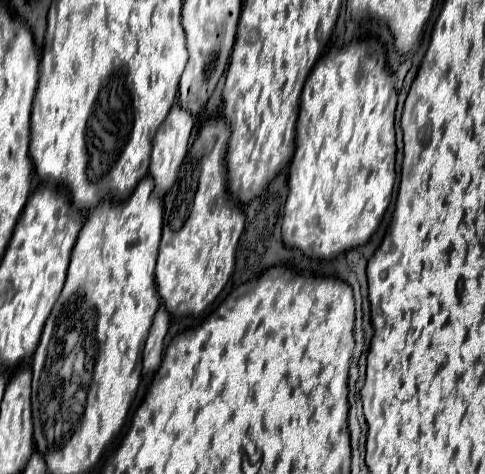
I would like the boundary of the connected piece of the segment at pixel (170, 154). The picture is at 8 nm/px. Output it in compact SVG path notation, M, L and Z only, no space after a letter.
M175 102L153 138L149 174L153 176L159 194L165 194L177 178L179 166L187 154L193 122L193 116Z

